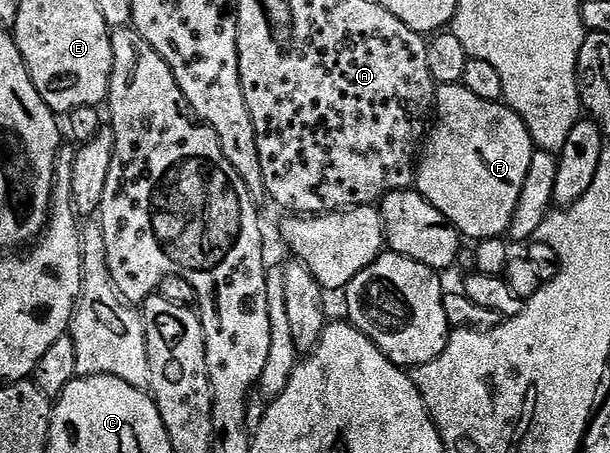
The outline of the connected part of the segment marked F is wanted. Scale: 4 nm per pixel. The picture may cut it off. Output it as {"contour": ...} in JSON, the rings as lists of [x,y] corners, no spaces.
{"contour":[[[438,86],[435,121],[419,154],[415,189],[466,239],[500,238],[508,231],[533,163],[533,137],[504,101],[479,100],[465,86]]]}

